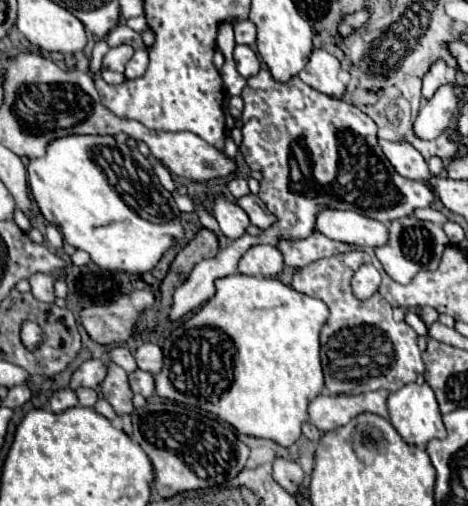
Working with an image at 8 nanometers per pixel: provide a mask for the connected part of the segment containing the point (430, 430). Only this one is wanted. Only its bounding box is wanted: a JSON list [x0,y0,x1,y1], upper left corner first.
[388,383,446,447]

